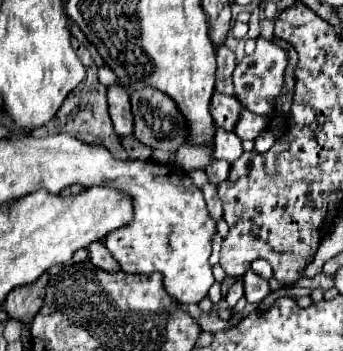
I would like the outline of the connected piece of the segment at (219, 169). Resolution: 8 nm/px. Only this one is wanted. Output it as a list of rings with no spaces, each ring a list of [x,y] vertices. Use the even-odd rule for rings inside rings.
[[[210,160],[210,164],[204,168],[204,172],[206,172],[206,176],[208,176],[208,180],[212,182],[212,184],[220,184],[226,176],[228,176],[228,172],[230,172],[230,164],[228,162],[224,162],[224,160]]]

